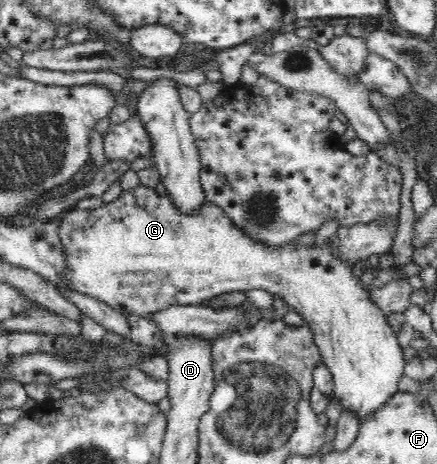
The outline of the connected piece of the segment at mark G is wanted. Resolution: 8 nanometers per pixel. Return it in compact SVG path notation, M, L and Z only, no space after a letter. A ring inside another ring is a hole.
M137 185L135 189L129 189L129 191L123 191L119 198L112 203L103 204L99 209L79 210L73 209L65 211L65 213L59 216L59 237L63 244L63 260L67 267L63 269L63 279L66 285L72 287L73 291L78 291L85 295L97 298L103 303L109 304L117 313L121 315L136 315L137 317L145 317L151 313L157 313L161 309L169 309L171 305L199 305L201 301L205 299L213 299L223 293L249 291L249 289L265 289L272 297L281 297L289 305L290 309L295 310L306 321L305 325L312 330L313 341L319 348L322 355L322 363L324 363L329 371L332 373L334 387L332 395L335 395L335 399L351 411L355 411L357 420L361 423L363 420L368 419L373 413L377 413L385 404L388 403L390 397L397 392L397 383L401 375L404 374L404 367L406 364L403 358L403 348L399 346L397 342L397 333L389 326L387 316L381 312L381 308L374 307L373 302L369 300L371 297L371 291L365 287L361 287L359 278L352 275L352 267L346 265L342 259L338 259L335 253L335 245L337 245L337 236L332 236L328 243L311 246L306 248L298 248L297 252L303 252L307 261L299 261L299 263L309 263L309 265L301 265L305 269L305 273L295 273L289 265L289 259L285 259L285 248L271 248L265 247L265 244L257 240L253 240L251 236L245 236L245 232L241 232L241 228L237 228L237 225L233 224L229 217L225 216L225 212L221 211L217 205L213 205L207 202L204 208L197 209L191 216L185 215L185 212L177 211L174 208L174 202L170 200L167 195L159 195L154 188L146 187L145 185Z

